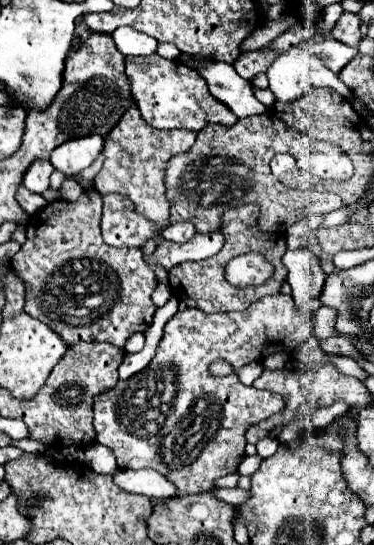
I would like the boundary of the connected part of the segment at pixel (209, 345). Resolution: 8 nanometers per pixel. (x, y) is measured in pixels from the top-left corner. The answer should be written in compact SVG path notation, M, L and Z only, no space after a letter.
M287 294L265 296L251 304L241 312L217 312L205 314L197 308L187 308L185 312L177 312L171 322L167 322L163 338L157 346L157 354L139 374L119 380L113 390L99 394L95 398L95 432L97 442L107 446L121 470L135 468L153 468L169 478L169 482L177 488L177 498L199 494L215 488L215 480L227 474L237 472L239 462L245 458L245 432L251 424L265 420L285 408L285 400L269 390L259 390L253 386L241 384L237 374L229 374L223 378L215 378L209 374L209 364L215 358L225 358L233 362L235 368L241 368L249 362L261 360L273 352L293 352L305 338L309 336L307 326L297 310L295 302Z

